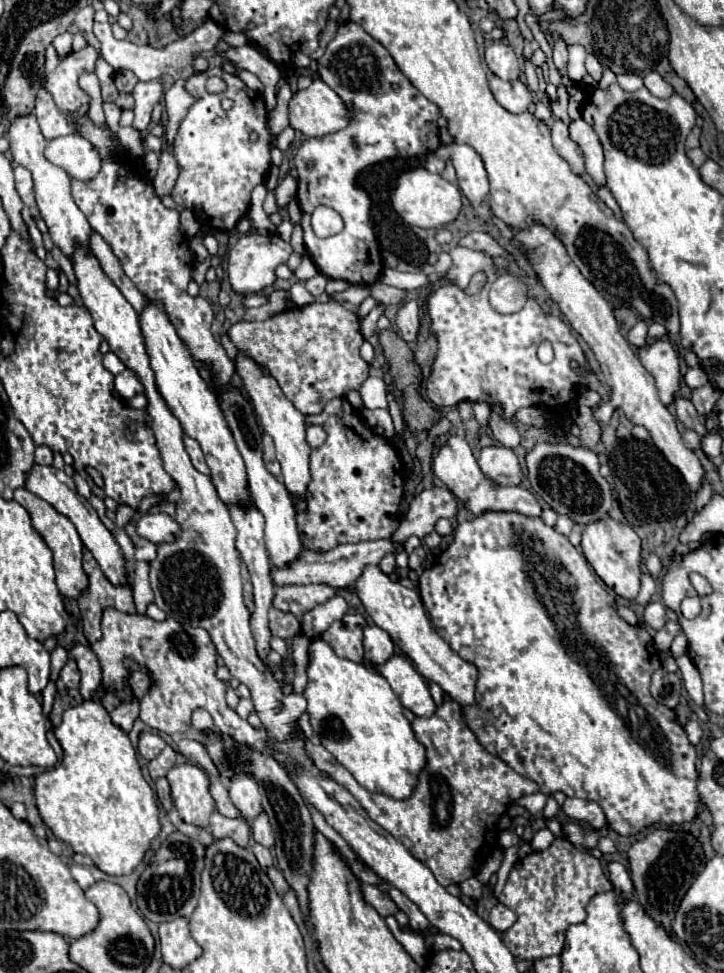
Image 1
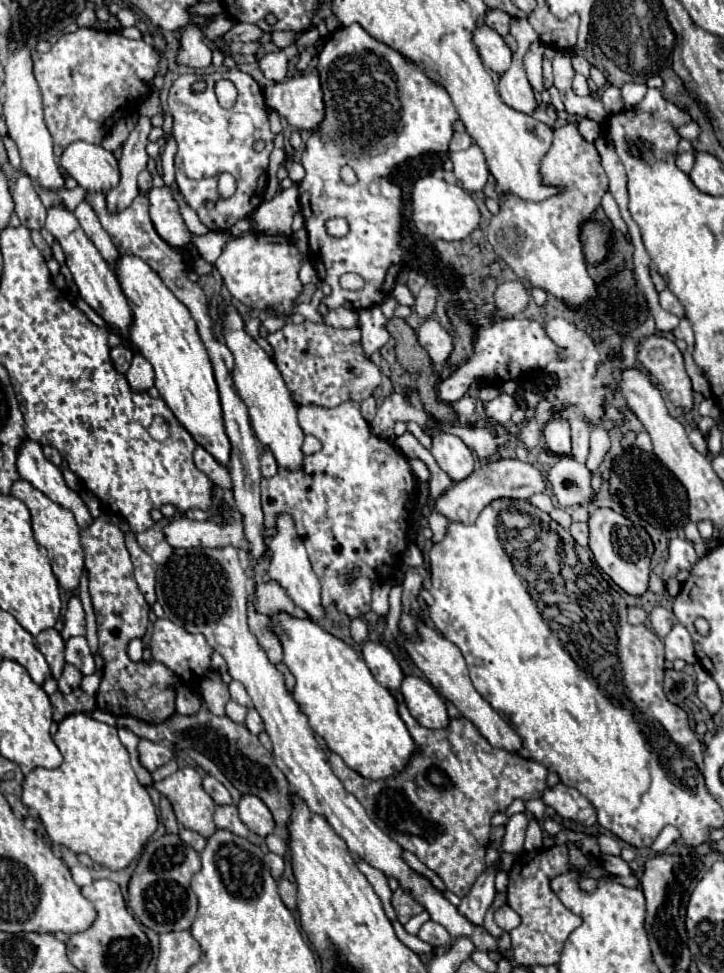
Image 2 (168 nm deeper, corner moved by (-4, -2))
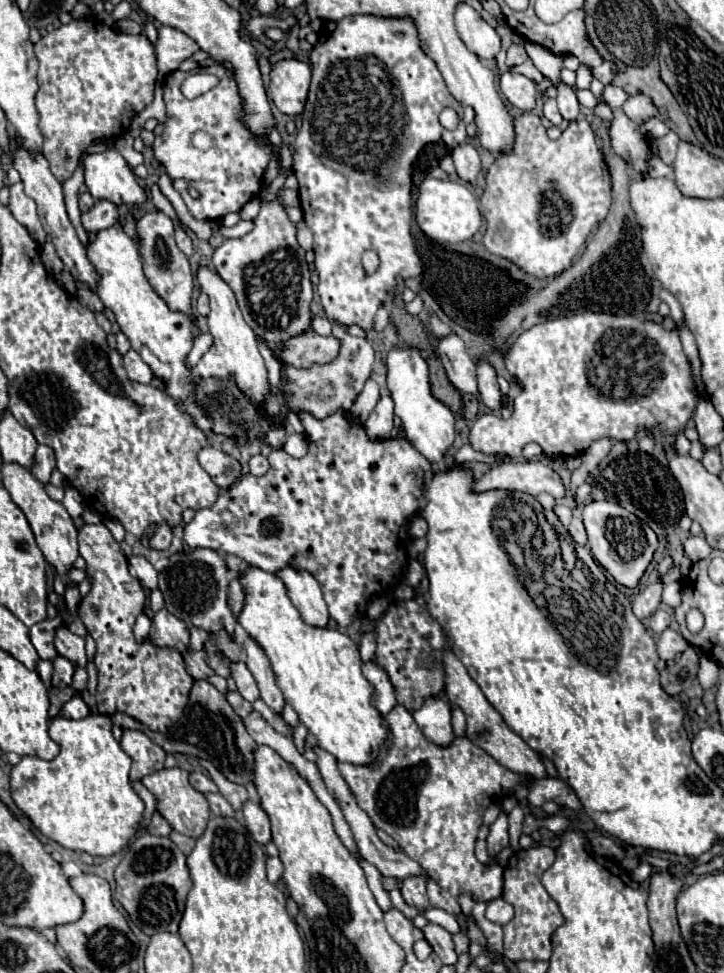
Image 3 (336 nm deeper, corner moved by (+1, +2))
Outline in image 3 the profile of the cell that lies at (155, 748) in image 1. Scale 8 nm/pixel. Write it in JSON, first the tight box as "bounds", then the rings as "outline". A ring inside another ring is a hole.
{"bounds":[120,730,166,780],"outline":[[[124,730],[120,746],[132,758],[130,780],[140,780],[164,768],[166,752],[158,744],[154,744],[144,732]]]}

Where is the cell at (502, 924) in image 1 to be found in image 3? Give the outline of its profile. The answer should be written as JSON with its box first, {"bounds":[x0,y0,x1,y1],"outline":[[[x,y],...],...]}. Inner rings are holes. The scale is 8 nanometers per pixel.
{"bounds":[486,898,514,926],"outline":[[[502,898],[490,900],[488,908],[486,908],[486,918],[490,922],[494,922],[494,924],[504,926],[504,924],[508,924],[514,918],[514,908],[508,902],[504,902]]]}

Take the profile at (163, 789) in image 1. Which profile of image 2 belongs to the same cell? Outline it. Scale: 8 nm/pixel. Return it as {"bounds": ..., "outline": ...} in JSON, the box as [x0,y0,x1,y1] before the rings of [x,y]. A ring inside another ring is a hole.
{"bounds":[159,796,177,834],"outline":[[[165,796],[161,798],[159,810],[161,810],[163,824],[165,824],[165,828],[167,828],[167,834],[177,834],[177,820],[175,820],[175,814],[173,814],[173,810],[171,810],[171,804],[169,804],[169,800],[167,800]]]}

